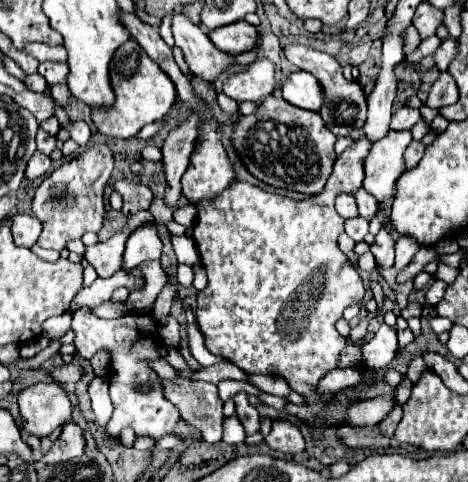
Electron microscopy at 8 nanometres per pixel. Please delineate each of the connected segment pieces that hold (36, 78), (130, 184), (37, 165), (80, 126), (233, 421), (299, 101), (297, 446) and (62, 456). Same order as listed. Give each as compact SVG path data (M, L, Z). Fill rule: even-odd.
M30 74L30 76L26 76L26 78L24 78L24 84L26 84L26 88L32 90L32 92L44 92L44 90L48 88L48 84L44 82L44 78L42 78L40 74Z
M116 180L114 182L114 190L118 190L122 194L123 207L122 212L132 216L140 210L148 210L150 204L152 204L152 190L142 184L142 182L136 182L136 180Z
M34 152L32 160L28 162L28 168L26 168L26 178L28 178L28 180L36 180L36 178L44 176L44 174L48 172L50 164L52 164L52 162L50 162L50 158L48 158L46 154Z
M72 122L66 130L70 130L72 140L74 140L76 144L80 144L80 146L86 146L88 140L90 140L90 134L92 134L86 122Z
M230 416L224 420L224 436L222 436L222 441L226 444L242 444L246 438L246 432L240 424L240 420L236 416Z
M304 70L290 74L286 84L282 86L282 98L298 108L312 110L312 112L320 112L320 104L324 104L320 82Z
M274 422L268 436L264 436L264 442L278 452L284 454L300 454L304 452L304 438L300 430L290 422Z
M66 424L62 428L60 438L52 444L52 448L40 458L44 464L60 464L74 458L80 458L84 454L84 434L82 428L76 424Z

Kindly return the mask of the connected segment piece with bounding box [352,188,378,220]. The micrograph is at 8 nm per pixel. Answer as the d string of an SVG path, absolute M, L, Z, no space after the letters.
M360 188L356 194L352 194L356 198L356 204L358 204L358 212L360 216L364 216L366 220L372 220L378 212L378 206L376 206L376 200L372 200L372 196L368 196L368 192L364 192L364 188Z

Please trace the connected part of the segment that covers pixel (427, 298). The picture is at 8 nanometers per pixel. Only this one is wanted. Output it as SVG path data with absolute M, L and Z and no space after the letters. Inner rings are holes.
M436 280L436 282L432 282L432 286L428 288L428 292L424 294L424 304L426 306L436 306L440 300L442 300L442 296L444 296L444 290L446 290L446 282L442 282L442 280Z

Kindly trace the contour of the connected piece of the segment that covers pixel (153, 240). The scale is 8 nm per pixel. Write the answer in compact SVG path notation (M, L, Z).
M154 224L140 226L126 240L122 270L128 272L146 260L160 260L160 254L162 254L162 240L158 238L156 226Z

